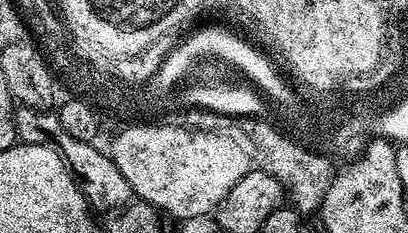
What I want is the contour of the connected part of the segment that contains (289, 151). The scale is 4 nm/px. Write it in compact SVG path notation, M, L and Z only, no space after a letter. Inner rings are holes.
M234 117L230 119L230 127L238 129L240 143L248 150L253 166L268 175L273 175L284 184L289 191L288 197L293 208L299 209L305 215L310 215L310 212L313 214L319 210L321 200L325 197L325 191L328 190L329 183L334 176L333 160L327 154L314 150L291 136L286 137L269 120L262 117ZM248 125L260 127L260 131L250 129ZM242 127L248 127L248 129L242 131Z

